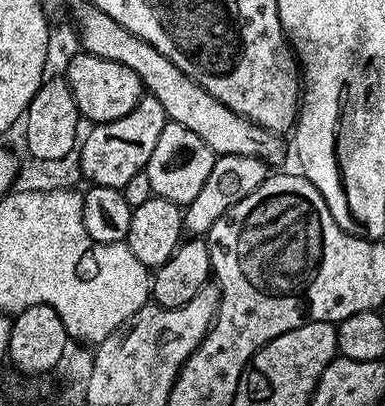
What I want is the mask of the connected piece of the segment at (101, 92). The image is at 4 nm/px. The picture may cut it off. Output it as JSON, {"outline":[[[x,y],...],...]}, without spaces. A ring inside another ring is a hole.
{"outline":[[[84,49],[69,59],[63,78],[71,89],[71,97],[77,106],[77,114],[82,120],[90,119],[90,124],[115,121],[119,117],[127,117],[131,109],[140,101],[143,94],[141,78],[127,65],[119,65],[119,61],[111,61],[107,57],[99,57]]]}

